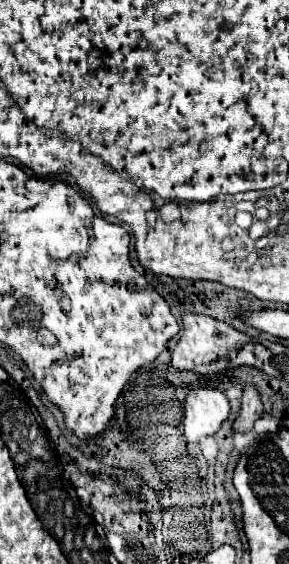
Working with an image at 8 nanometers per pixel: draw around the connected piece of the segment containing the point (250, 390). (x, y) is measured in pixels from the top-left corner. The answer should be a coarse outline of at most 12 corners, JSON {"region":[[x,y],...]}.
{"region":[[245,384],[233,430],[247,432],[263,414],[255,384]]}

